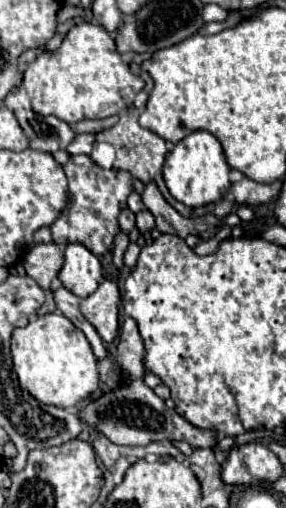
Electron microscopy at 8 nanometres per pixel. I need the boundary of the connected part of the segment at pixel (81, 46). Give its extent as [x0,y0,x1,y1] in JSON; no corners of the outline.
[22,22,144,124]

